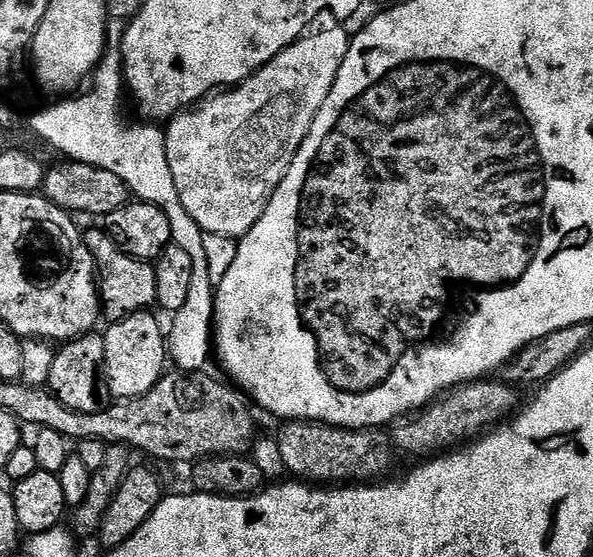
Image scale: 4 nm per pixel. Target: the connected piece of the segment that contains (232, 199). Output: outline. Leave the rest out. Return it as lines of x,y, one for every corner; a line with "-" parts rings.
318,25
308,36
298,38
286,50
275,55
245,82
214,93
168,119
164,127
167,164
171,164
171,176
175,180
175,188
179,188
183,208
187,208
191,220
195,220
206,234
240,240
248,230
255,228
259,216
263,216
307,132
311,132
311,124
319,108
323,108
323,100
327,100
331,84
335,84
339,68
343,68
351,34
341,27
344,25
333,25
337,26

